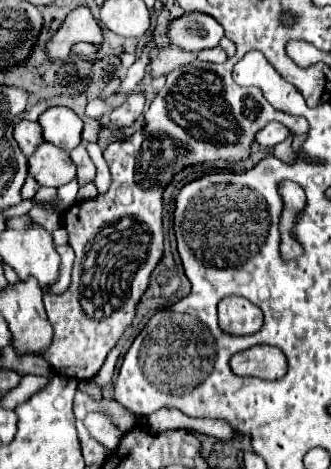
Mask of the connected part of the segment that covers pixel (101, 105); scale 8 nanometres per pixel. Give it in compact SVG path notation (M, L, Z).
M97 98L97 100L93 100L93 102L87 104L87 112L85 112L85 114L87 114L89 118L93 118L93 120L101 120L101 118L103 118L105 114L109 114L113 108L115 108L115 104L111 104L109 100L99 100L99 98Z

